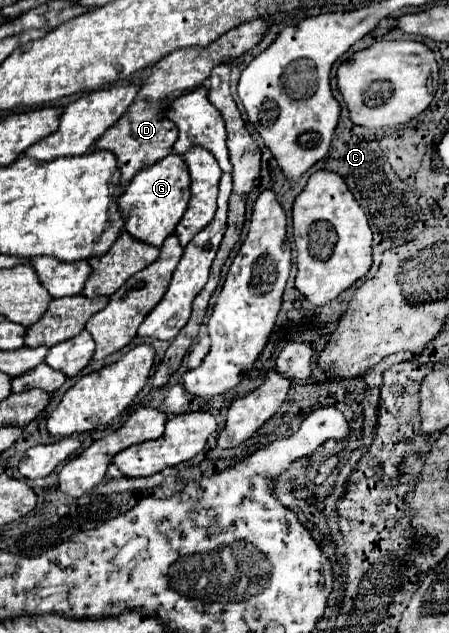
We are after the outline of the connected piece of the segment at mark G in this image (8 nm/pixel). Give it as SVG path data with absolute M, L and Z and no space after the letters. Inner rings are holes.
M170 154L158 160L154 166L140 170L126 186L126 192L120 196L118 204L120 204L120 210L126 214L126 232L140 242L160 248L162 242L170 234L174 234L180 218L188 208L188 200L190 200L188 168L182 156Z

